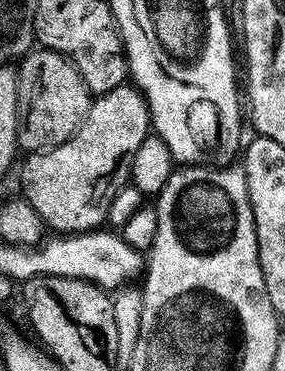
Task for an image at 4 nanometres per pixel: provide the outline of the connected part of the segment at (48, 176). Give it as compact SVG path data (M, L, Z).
M134 84L118 85L113 91L100 93L94 98L88 114L79 129L71 138L60 145L54 145L39 152L28 152L23 158L23 170L19 173L21 196L41 215L44 226L59 235L69 233L90 233L107 221L109 203L113 195L128 184L131 176L133 155L137 155L137 147L149 136L151 116L147 110L147 99L135 88Z

